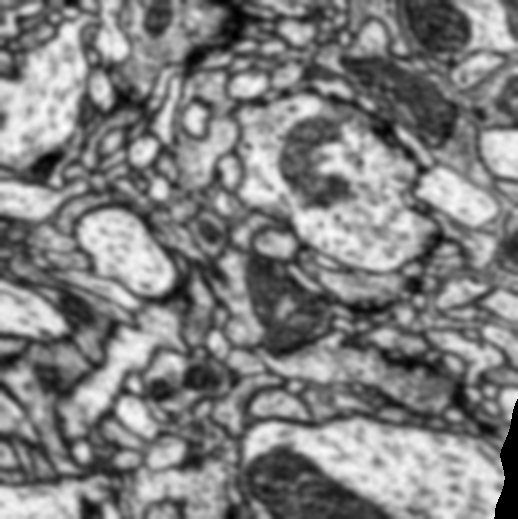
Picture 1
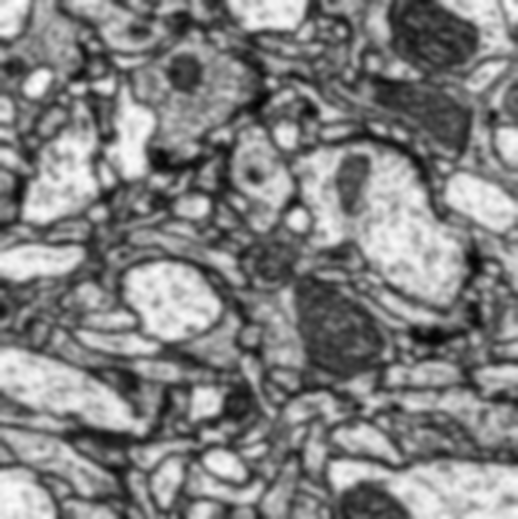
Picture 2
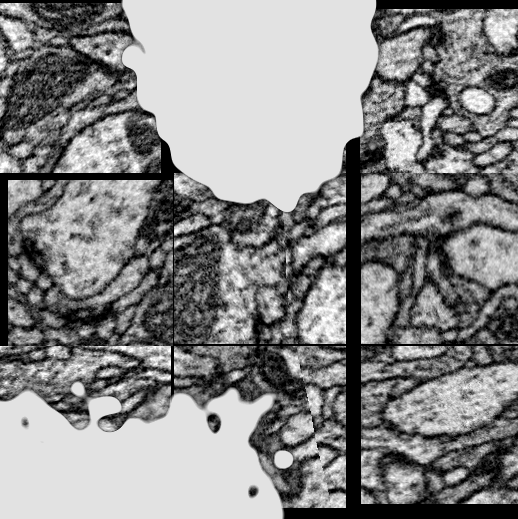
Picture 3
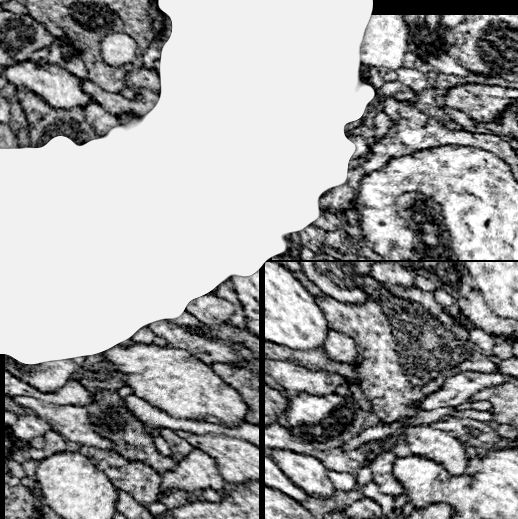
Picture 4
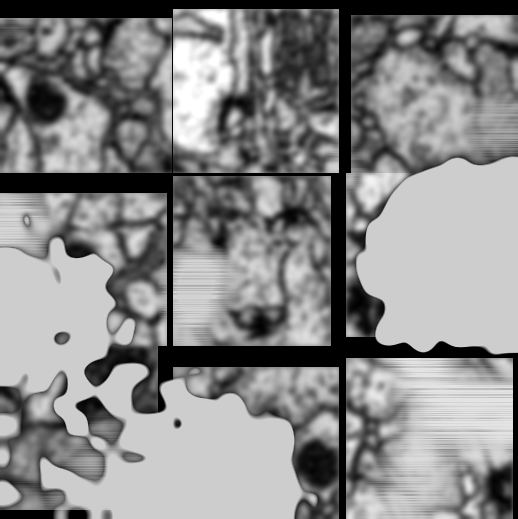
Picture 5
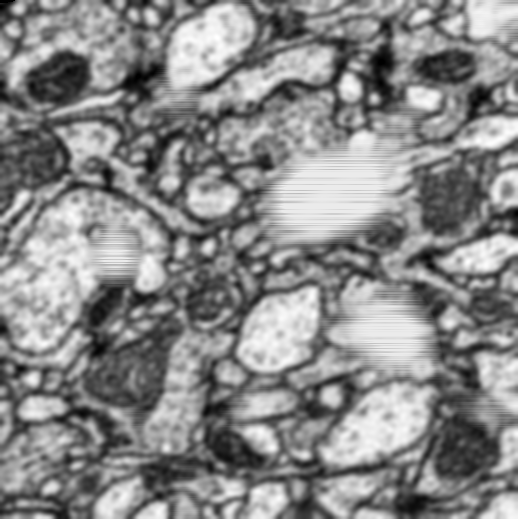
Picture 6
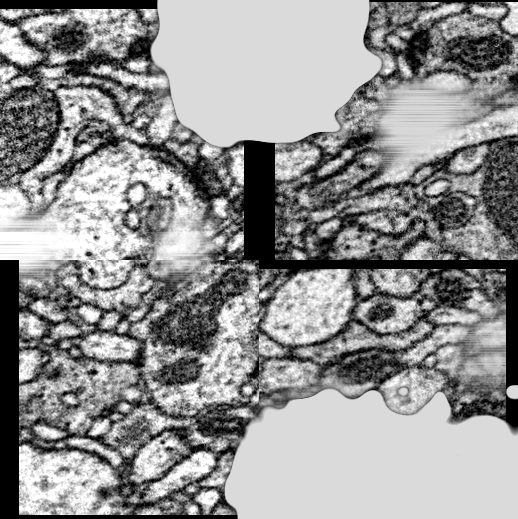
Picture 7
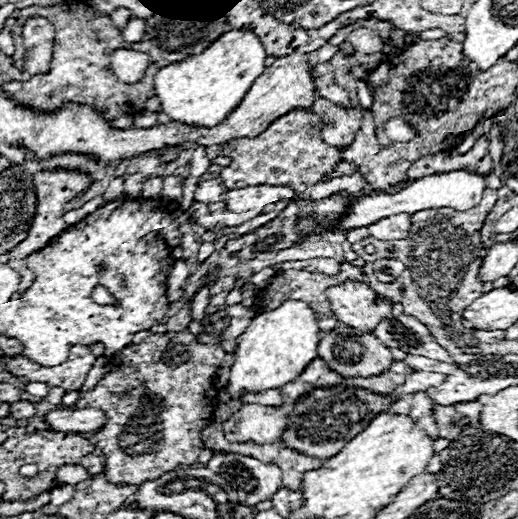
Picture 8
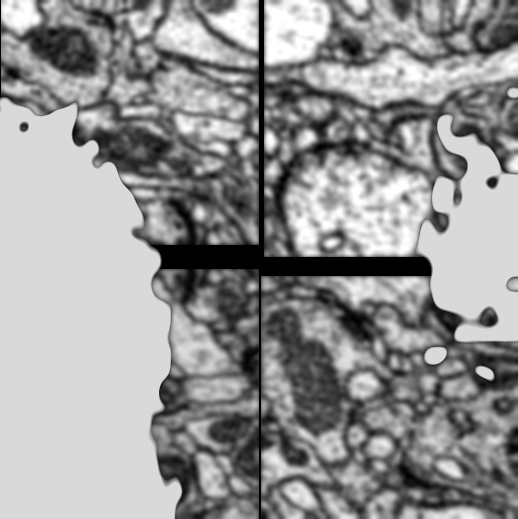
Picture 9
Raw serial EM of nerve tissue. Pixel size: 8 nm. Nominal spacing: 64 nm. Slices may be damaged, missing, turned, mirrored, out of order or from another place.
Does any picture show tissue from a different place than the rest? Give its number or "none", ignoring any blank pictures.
5

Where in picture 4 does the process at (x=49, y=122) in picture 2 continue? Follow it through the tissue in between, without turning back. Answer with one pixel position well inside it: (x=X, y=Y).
(x=145, y=79)

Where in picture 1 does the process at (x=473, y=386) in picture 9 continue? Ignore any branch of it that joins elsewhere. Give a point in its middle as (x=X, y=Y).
(x=504, y=304)

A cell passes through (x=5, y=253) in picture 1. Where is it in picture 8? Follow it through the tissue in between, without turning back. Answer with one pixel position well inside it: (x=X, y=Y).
(x=421, y=414)

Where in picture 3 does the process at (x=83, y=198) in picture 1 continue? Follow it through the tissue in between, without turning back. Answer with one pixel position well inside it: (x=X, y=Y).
(x=400, y=254)

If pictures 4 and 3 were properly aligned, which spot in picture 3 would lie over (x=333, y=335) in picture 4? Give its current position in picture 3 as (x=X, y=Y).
(x=279, y=293)

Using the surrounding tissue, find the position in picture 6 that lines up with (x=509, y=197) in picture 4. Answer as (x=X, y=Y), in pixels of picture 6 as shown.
(x=44, y=248)

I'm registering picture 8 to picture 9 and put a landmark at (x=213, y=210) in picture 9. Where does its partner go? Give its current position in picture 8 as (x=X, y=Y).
(x=232, y=283)

